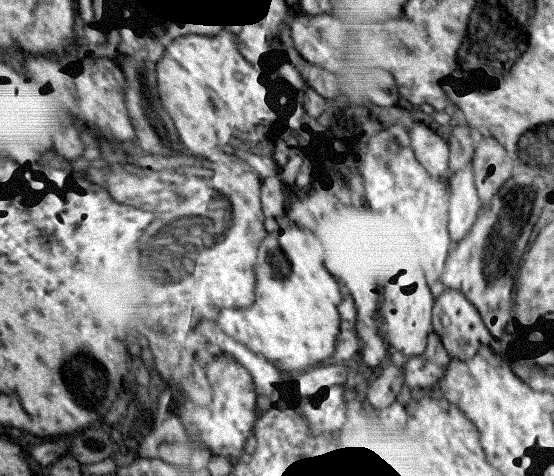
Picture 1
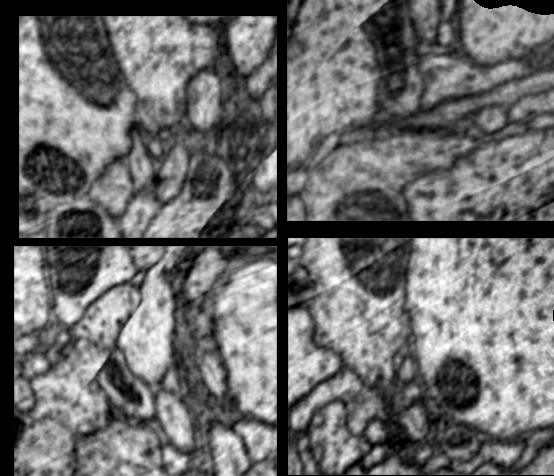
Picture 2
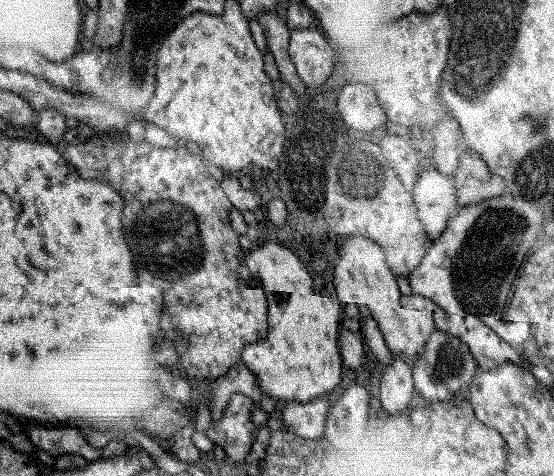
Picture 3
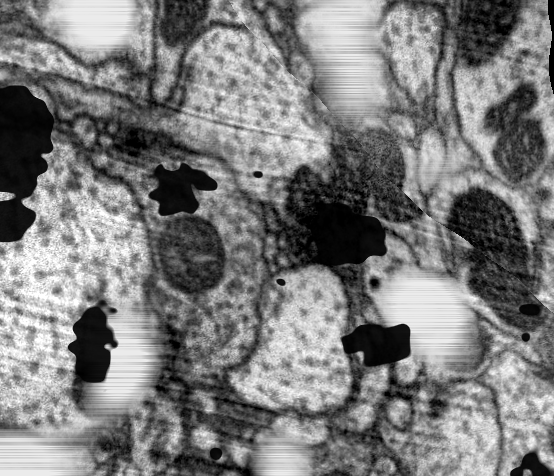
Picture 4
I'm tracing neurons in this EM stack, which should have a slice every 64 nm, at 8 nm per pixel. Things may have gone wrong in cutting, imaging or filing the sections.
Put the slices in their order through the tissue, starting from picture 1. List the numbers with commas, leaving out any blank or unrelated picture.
1, 2, 3, 4

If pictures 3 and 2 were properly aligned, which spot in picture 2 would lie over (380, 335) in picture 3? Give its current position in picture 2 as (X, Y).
(171, 350)

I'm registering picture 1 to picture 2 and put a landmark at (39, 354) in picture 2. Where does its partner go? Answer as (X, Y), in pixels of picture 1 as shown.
(537, 364)

